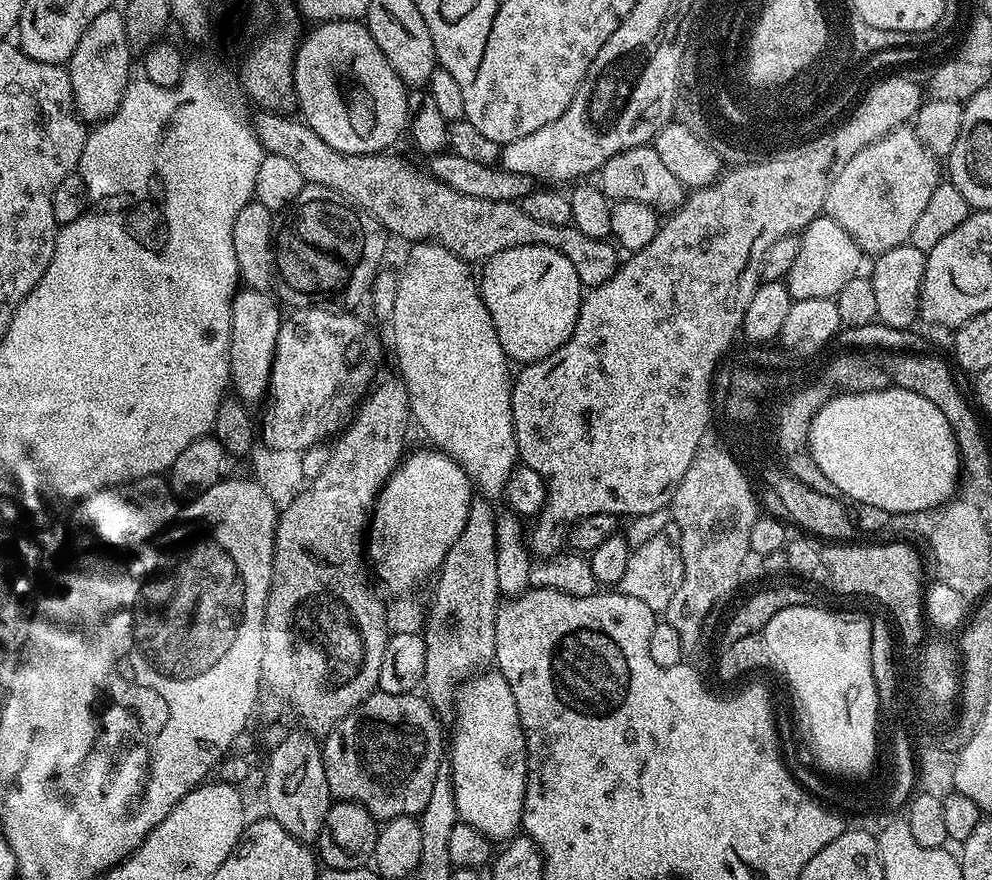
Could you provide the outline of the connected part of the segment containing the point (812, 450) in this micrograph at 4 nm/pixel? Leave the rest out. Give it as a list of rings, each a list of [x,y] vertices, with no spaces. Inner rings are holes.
[[[885,386],[873,392],[836,395],[817,410],[807,430],[807,450],[818,470],[822,470],[837,493],[849,501],[899,514],[938,507],[956,494],[962,469],[954,430],[950,430],[946,416],[929,399],[908,389]]]

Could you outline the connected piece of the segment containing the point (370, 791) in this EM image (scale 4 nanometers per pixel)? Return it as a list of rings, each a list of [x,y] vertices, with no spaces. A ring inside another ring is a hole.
[[[373,692],[323,737],[322,755],[330,794],[336,800],[349,800],[362,805],[377,822],[399,816],[419,817],[426,810],[426,802],[430,802],[436,775],[446,756],[446,736],[440,733],[439,719],[441,717],[423,695]]]

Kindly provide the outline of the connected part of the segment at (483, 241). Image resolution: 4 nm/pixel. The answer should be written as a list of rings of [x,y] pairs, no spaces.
[[[267,110],[257,113],[254,119],[256,137],[267,155],[287,158],[305,182],[334,190],[348,203],[371,214],[385,233],[393,237],[401,236],[407,242],[441,244],[469,262],[489,260],[494,254],[514,246],[550,246],[570,258],[577,281],[588,290],[602,286],[602,282],[610,279],[622,263],[621,249],[615,243],[607,239],[592,240],[572,224],[550,226],[530,218],[519,203],[458,194],[458,190],[450,190],[450,186],[438,182],[427,171],[419,172],[403,164],[393,154],[342,154],[334,150],[334,146],[322,142],[303,119],[291,120],[291,115]]]

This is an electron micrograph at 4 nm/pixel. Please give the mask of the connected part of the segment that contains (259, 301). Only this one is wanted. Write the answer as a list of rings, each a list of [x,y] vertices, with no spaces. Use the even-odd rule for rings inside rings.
[[[239,289],[231,304],[230,386],[239,399],[249,406],[263,401],[268,394],[268,374],[276,349],[278,330],[284,319],[277,299],[268,292]]]

